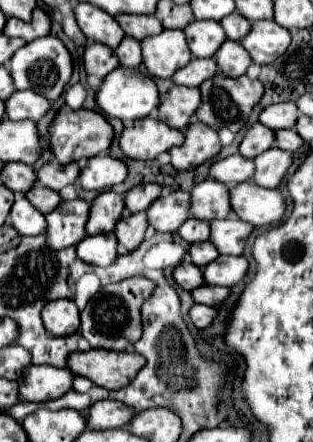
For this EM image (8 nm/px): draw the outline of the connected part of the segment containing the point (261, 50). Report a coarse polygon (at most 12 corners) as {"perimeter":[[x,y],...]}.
{"perimeter":[[257,20],[241,44],[255,64],[269,64],[291,42],[273,20]]}

